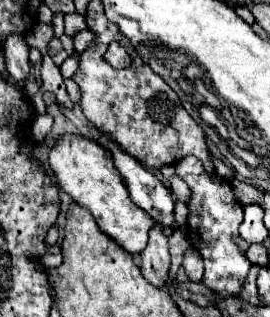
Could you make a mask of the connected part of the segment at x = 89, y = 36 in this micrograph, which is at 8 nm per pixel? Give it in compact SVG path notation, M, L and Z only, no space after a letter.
M82 30L74 36L74 46L76 46L76 52L82 54L84 50L88 50L88 46L92 46L92 42L96 40L96 36L90 32L90 30Z

